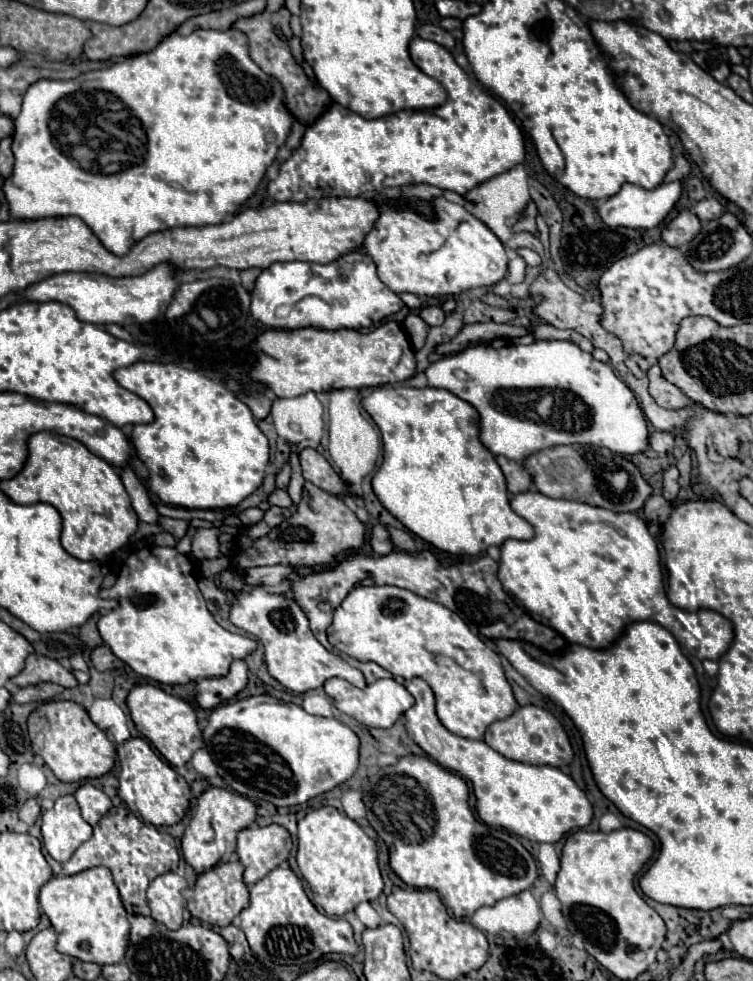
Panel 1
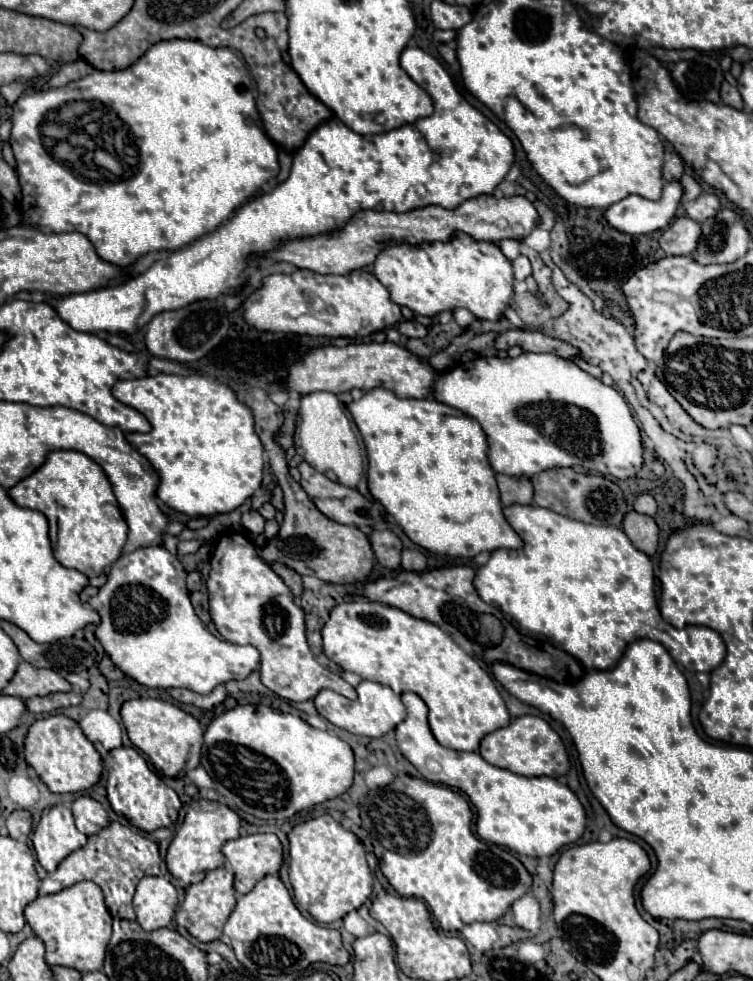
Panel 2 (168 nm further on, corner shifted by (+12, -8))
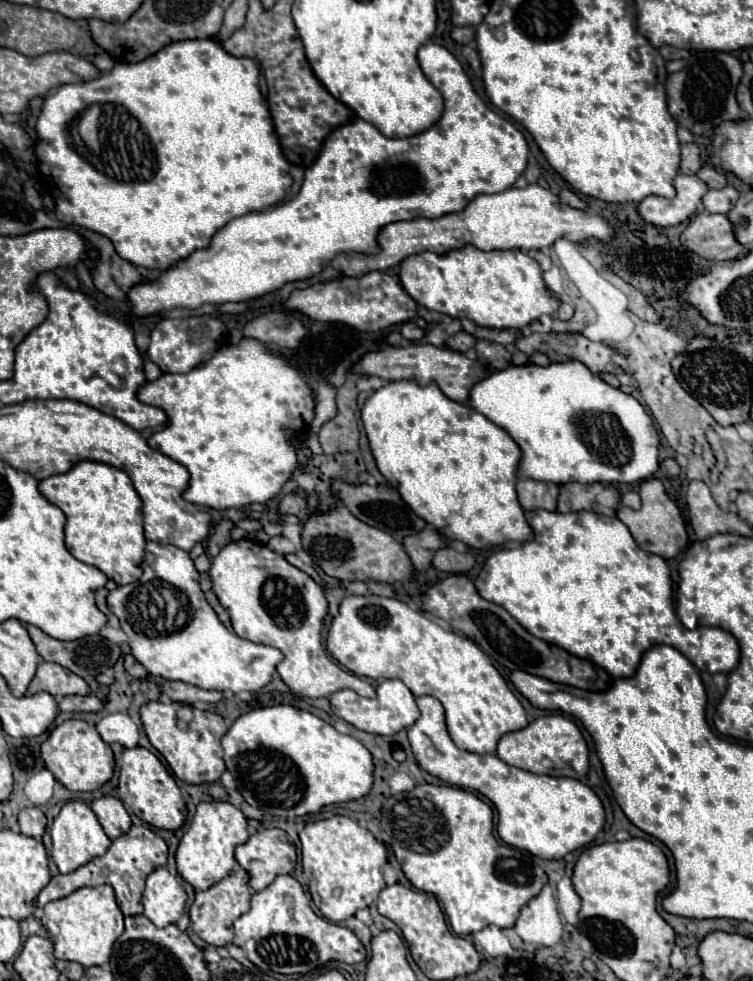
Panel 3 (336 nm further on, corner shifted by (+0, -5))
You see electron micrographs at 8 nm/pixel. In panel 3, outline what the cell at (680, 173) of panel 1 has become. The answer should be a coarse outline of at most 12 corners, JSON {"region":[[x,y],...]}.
{"region":[[696,143],[682,145],[680,171],[698,173],[702,167]]}

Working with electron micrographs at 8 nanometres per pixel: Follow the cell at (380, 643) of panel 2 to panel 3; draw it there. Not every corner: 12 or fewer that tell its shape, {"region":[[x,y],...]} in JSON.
{"region":[[346,595],[326,649],[446,709],[478,755],[528,725],[472,639],[404,601]]}

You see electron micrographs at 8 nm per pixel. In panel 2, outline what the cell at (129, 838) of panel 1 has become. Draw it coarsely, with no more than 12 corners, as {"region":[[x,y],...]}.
{"region":[[118,822],[88,836],[42,880],[54,894],[92,880],[112,918],[160,874],[156,842]]}

